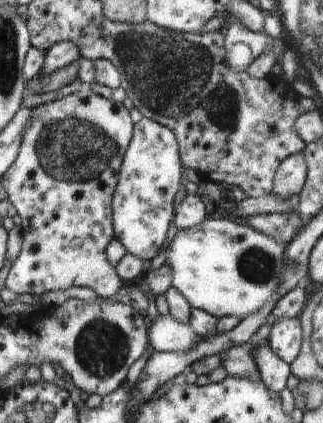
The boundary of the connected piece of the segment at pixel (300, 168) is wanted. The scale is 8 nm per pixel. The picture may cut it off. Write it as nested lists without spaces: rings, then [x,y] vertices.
[[[304,153],[292,154],[281,162],[273,185],[272,196],[287,202],[293,195],[299,195],[307,176]]]

